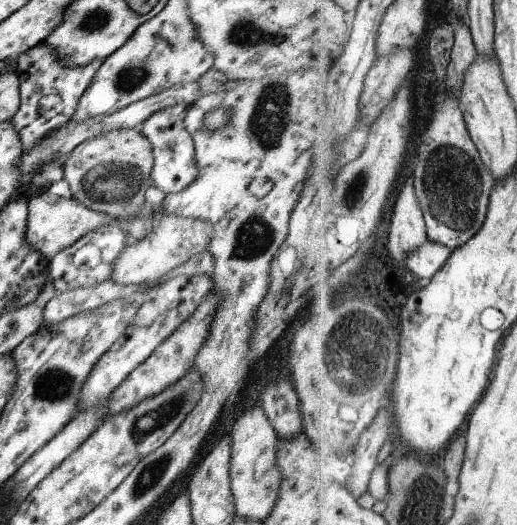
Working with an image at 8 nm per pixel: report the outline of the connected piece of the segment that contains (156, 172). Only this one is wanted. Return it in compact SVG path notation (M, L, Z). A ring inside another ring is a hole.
M191 103L173 104L155 110L143 123L140 123L139 133L147 138L152 145L154 162L151 168L152 185L159 188L165 195L174 195L187 187L197 177L198 169L194 158L192 139L186 133L184 119Z

